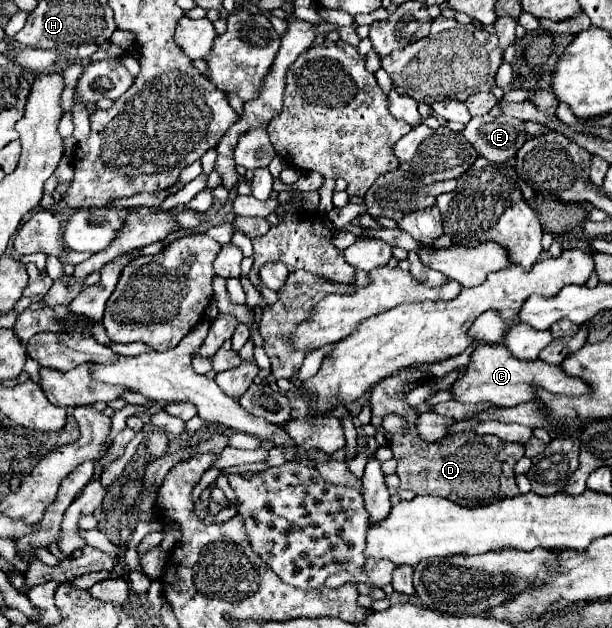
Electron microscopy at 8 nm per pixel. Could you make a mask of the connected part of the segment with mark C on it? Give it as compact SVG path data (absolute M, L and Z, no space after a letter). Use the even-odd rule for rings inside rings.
M502 343L476 347L466 375L452 385L452 391L456 393L456 401L460 403L476 405L488 401L498 407L510 407L510 405L534 401L538 399L538 389L546 389L550 393L560 393L560 395L590 393L590 385L586 381L568 375L562 367L544 361L520 361L512 357L512 353Z

